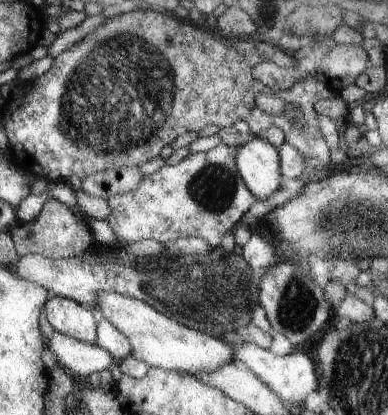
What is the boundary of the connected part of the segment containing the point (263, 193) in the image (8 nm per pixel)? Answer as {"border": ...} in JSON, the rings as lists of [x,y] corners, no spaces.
{"border":[[[252,137],[248,143],[240,145],[236,149],[234,161],[236,171],[256,201],[266,201],[280,189],[282,173],[278,149],[264,137]]]}

